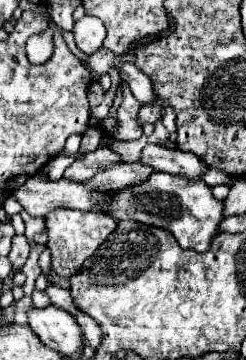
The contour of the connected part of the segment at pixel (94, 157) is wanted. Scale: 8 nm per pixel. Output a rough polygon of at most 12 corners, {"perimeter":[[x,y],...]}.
{"perimeter":[[106,147],[76,159],[64,179],[90,179],[106,163],[116,163],[120,157]]}

